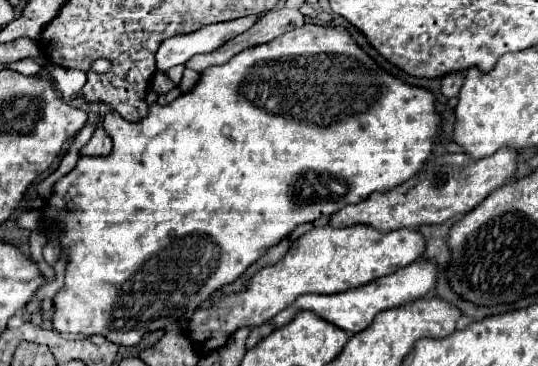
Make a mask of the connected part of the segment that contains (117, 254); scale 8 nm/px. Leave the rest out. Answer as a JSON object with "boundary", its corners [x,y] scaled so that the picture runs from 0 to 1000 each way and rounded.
{"boundary":[[[563,68],[519,96],[519,107],[511,112],[452,134],[418,178],[377,194],[362,238],[348,254],[336,254],[322,281],[277,287],[277,309],[273,320],[266,320],[266,331],[247,336],[229,325],[214,303],[195,309],[191,347],[210,380],[206,418],[195,429],[151,429],[143,456],[102,500],[95,538],[80,560],[76,626],[91,648],[106,642],[113,697],[125,702],[121,773],[99,817],[99,899],[143,915],[191,915],[199,932],[236,948],[255,943],[273,904],[307,899],[351,866],[362,844],[388,822],[396,801],[403,801],[414,779],[437,768],[467,719],[474,719],[500,675],[515,669],[552,615],[626,582],[641,560],[678,549],[690,527],[719,527],[719,516],[730,516],[734,505],[779,473],[779,462],[801,423],[805,374],[812,369],[820,342],[820,320],[816,309],[809,309],[805,281],[805,254],[797,254],[794,243],[764,238],[712,194],[656,112],[645,79]]]}

